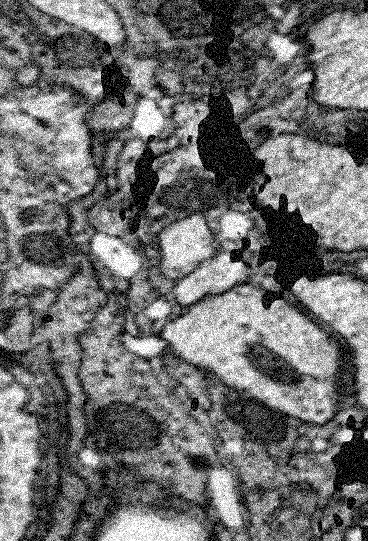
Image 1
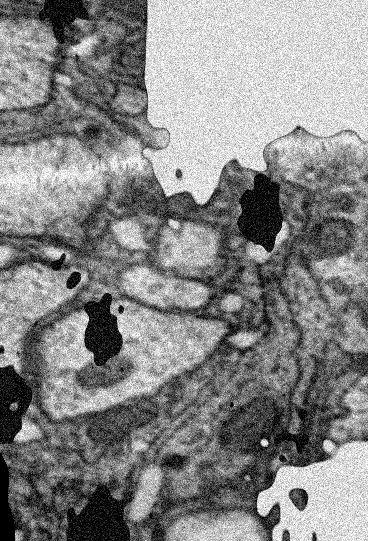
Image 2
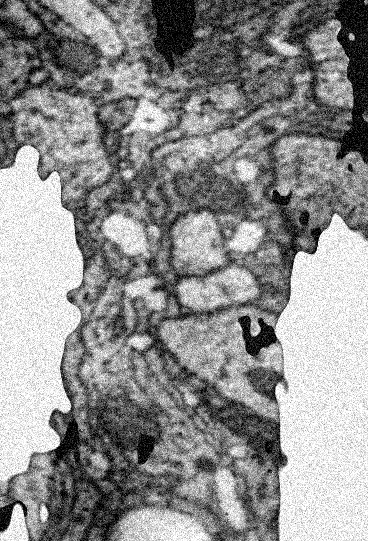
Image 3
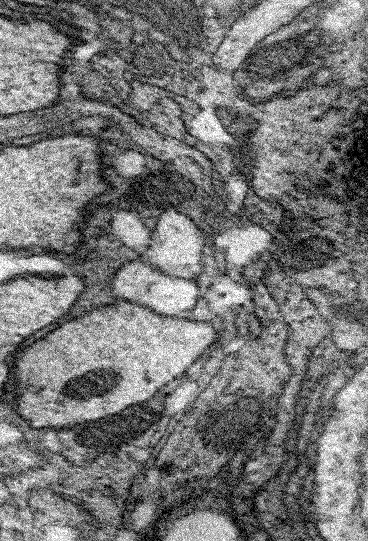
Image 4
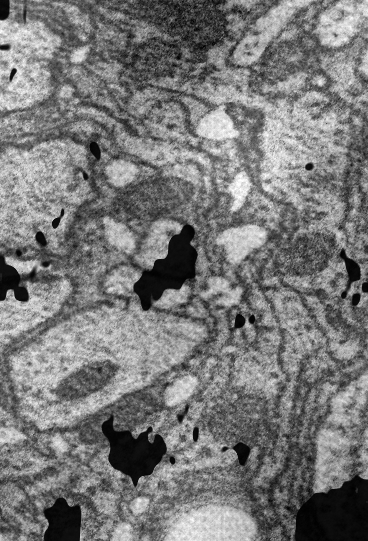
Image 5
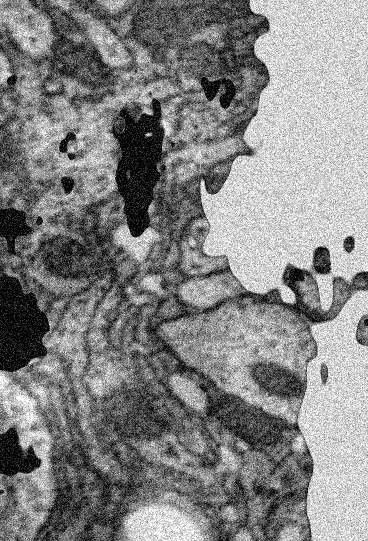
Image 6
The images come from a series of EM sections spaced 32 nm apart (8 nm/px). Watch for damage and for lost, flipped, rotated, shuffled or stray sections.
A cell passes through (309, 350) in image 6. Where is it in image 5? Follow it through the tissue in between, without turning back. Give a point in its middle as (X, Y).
(77, 368)

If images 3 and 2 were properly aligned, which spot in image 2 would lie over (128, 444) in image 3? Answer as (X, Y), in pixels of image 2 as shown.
(252, 445)

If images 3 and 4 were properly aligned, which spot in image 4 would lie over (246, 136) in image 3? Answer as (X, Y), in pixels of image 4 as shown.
(129, 132)

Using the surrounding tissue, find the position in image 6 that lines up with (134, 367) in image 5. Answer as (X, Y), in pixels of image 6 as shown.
(231, 370)

